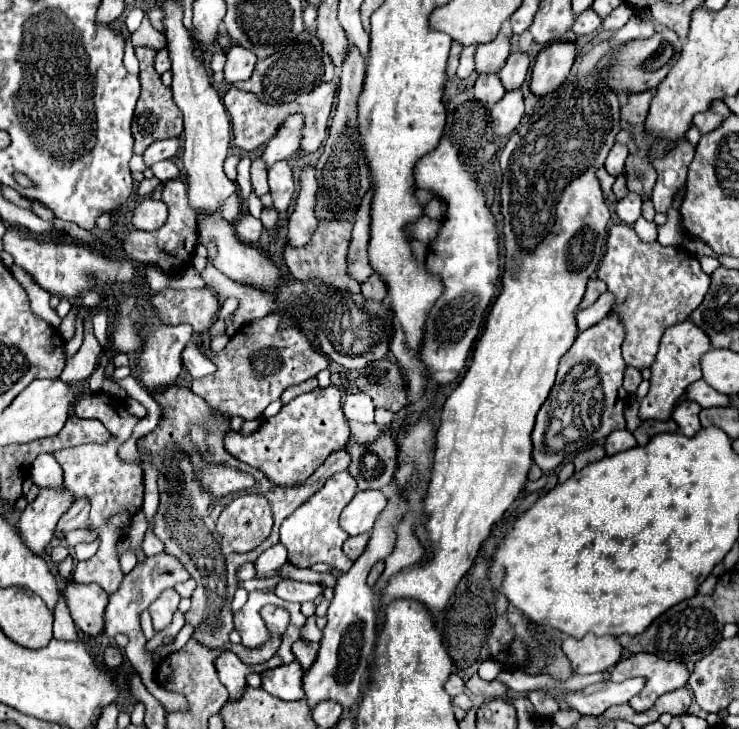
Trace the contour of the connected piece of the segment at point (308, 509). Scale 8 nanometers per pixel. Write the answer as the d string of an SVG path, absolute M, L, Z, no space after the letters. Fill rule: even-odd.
M340 471L326 481L326 485L314 493L302 507L298 507L280 527L280 543L288 549L288 561L296 567L312 567L314 563L326 563L342 573L352 567L352 561L344 555L342 545L348 533L340 529L338 517L348 501L356 495L356 479L348 471Z

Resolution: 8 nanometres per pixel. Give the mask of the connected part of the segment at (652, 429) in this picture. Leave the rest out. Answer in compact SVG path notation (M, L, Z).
M648 419L648 421L642 421L640 427L632 433L638 441L638 445L646 445L650 437L654 437L656 433L672 433L672 431L678 431L678 425L668 419L668 421L654 421L654 419Z

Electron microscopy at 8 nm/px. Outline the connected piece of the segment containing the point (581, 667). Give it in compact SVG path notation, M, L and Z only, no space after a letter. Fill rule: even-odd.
M586 635L582 639L566 637L562 641L564 655L572 663L574 673L600 673L620 661L622 647L616 637Z

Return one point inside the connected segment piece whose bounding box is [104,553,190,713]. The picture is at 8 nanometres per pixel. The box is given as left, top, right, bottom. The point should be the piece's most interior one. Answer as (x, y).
(143, 585)

